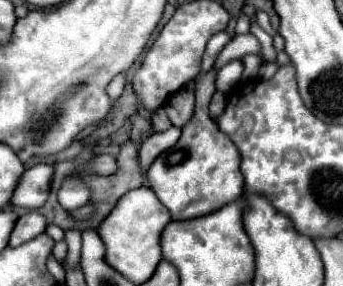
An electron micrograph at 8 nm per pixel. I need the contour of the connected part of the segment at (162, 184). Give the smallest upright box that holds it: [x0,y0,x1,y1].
[145,71,243,221]

